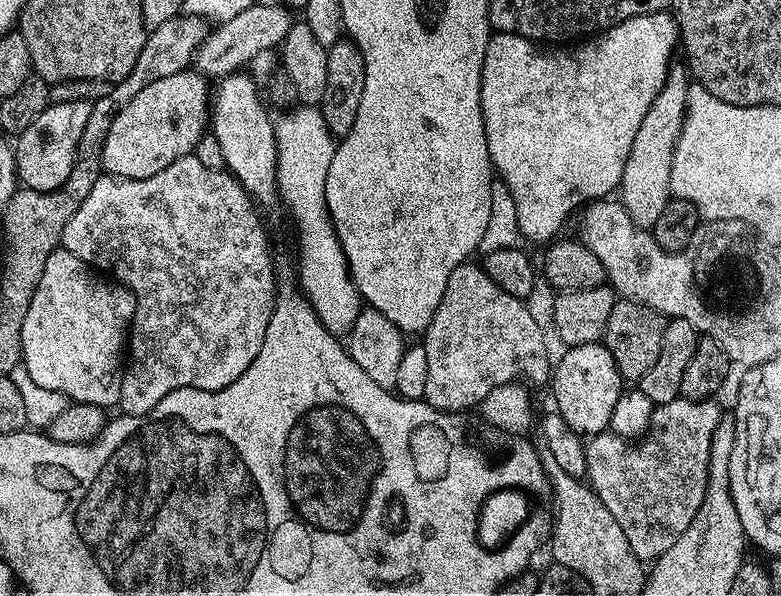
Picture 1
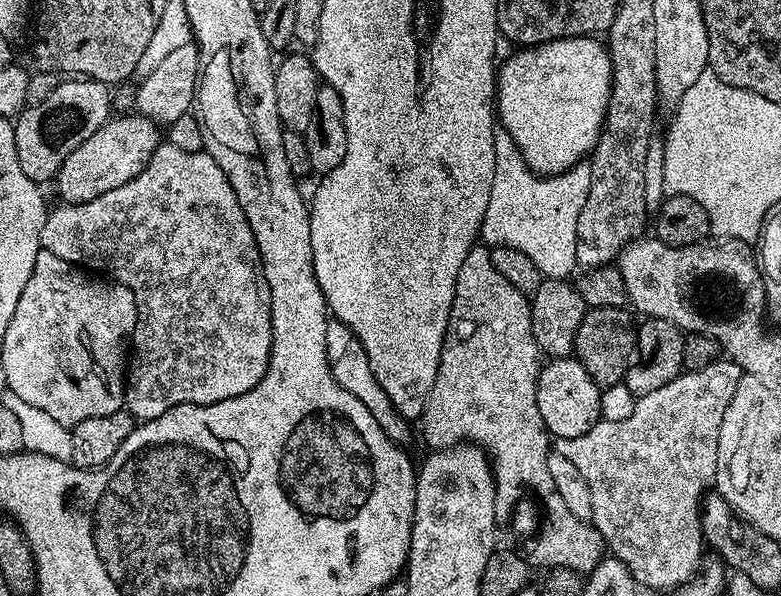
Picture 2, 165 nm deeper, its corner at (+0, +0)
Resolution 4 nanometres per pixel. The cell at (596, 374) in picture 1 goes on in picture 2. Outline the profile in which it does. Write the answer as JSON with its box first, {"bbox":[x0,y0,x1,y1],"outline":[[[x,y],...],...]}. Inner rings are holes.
{"bbox":[538,358,602,440],"outline":[[[575,358],[549,359],[541,367],[538,378],[538,411],[542,414],[542,422],[556,440],[578,438],[578,434],[586,434],[590,426],[602,419],[600,410],[600,393],[602,389],[586,374],[586,366],[582,366]]]}

